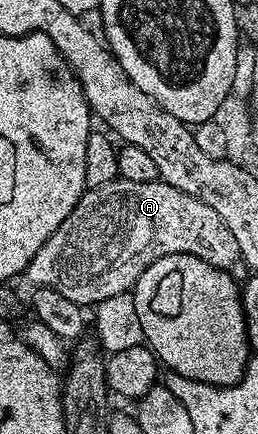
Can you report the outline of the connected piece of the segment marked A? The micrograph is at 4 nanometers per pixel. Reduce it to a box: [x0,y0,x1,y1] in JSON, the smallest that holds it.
[26,178,240,306]

